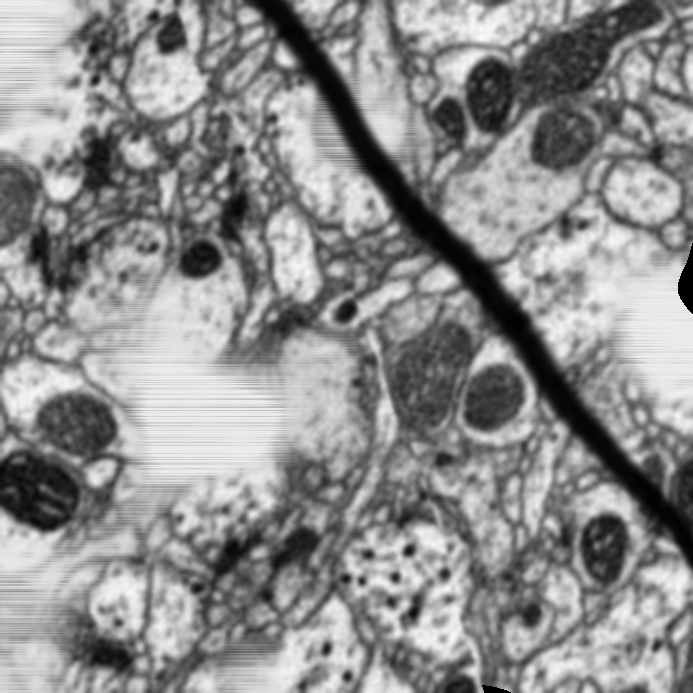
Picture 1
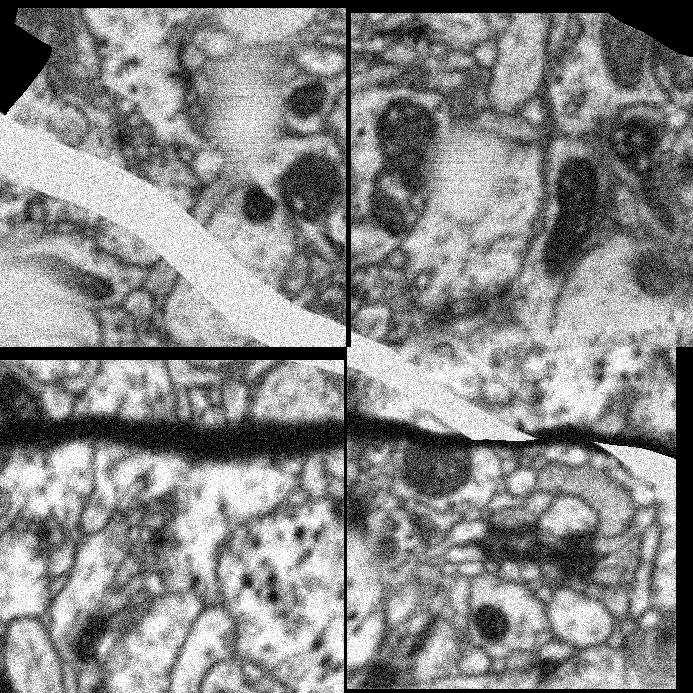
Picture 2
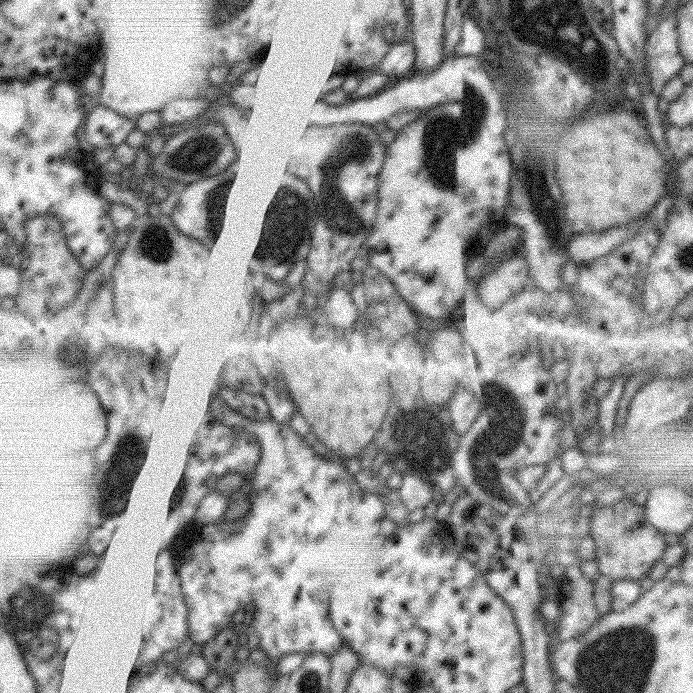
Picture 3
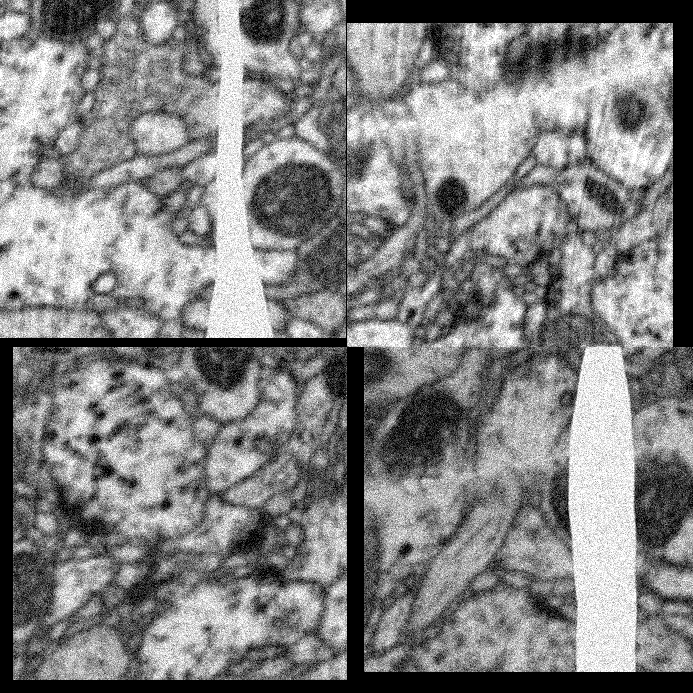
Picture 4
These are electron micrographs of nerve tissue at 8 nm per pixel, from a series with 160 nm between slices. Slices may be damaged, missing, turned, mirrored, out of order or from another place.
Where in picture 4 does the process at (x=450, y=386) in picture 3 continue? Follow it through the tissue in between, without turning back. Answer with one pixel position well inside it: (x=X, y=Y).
(x=328, y=310)

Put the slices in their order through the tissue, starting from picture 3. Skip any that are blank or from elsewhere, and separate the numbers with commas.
3, 2, 4, 1

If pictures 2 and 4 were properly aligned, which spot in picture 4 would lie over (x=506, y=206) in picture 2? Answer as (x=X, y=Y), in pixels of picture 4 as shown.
(x=496, y=435)

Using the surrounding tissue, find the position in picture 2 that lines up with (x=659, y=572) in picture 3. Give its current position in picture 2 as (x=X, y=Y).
(x=522, y=661)

